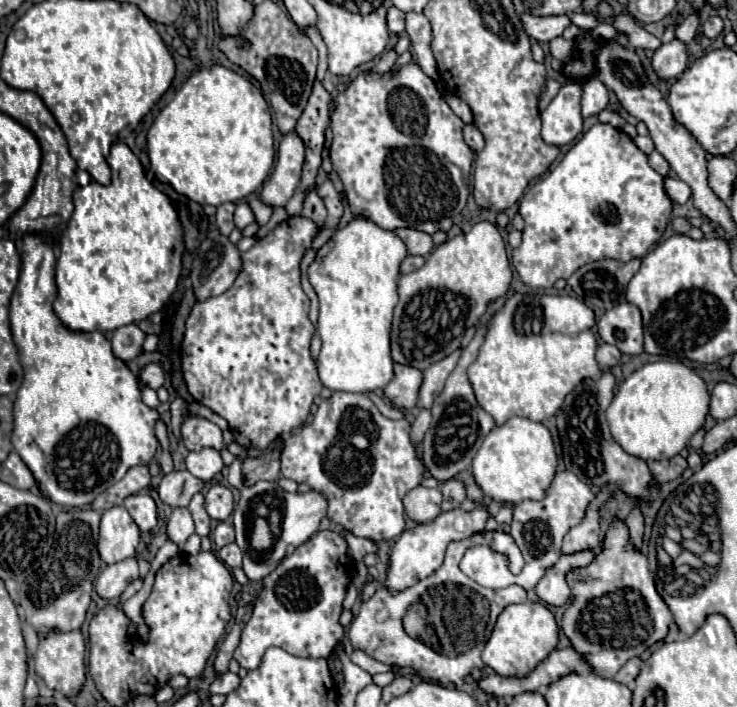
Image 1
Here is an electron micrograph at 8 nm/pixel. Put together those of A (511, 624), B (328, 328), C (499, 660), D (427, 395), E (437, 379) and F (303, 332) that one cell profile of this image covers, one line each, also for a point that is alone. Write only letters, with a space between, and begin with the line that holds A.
A C
B
D E
F

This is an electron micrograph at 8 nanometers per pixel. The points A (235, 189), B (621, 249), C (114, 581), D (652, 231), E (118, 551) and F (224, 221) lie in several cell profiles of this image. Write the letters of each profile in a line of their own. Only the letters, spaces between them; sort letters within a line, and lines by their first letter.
A
B D
C
E
F

